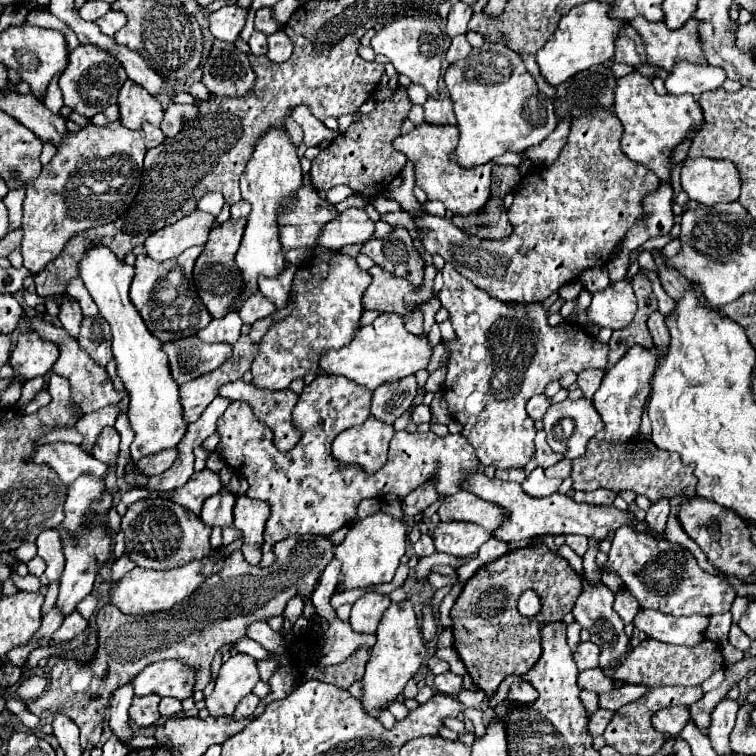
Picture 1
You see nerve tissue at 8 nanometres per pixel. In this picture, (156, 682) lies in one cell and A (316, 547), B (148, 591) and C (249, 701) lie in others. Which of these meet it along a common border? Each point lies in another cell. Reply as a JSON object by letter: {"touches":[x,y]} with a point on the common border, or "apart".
{"A":{"touches":[173,659]},"B":"apart","C":"apart"}

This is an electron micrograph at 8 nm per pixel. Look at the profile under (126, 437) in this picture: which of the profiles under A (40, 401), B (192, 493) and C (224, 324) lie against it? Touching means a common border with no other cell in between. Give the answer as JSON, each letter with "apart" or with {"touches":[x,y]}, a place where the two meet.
{"A":"apart","B":"apart","C":"apart"}

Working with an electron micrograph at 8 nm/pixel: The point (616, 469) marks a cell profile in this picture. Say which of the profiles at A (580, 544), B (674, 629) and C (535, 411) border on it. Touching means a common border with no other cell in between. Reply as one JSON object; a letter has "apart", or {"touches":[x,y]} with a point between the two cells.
{"A":"apart","B":"apart","C":"apart"}

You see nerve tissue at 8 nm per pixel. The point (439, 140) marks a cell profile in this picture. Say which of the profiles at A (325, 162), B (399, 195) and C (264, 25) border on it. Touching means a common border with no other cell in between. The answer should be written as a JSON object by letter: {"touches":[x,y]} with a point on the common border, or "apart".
{"A":{"touches":[398,150]},"B":{"touches":[413,171]},"C":"apart"}

